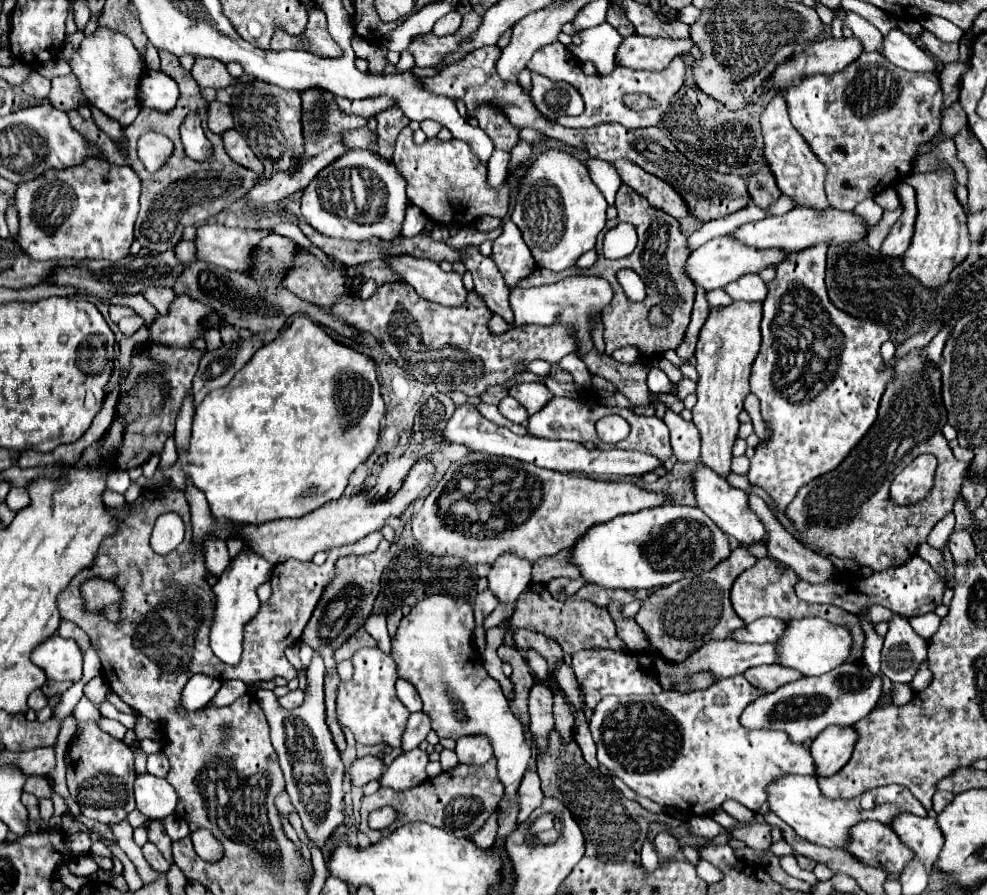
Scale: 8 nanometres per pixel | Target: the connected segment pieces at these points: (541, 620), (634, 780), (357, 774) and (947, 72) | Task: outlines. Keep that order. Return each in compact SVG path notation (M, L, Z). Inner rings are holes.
M529 584L525 592L517 598L517 608L511 618L511 628L525 628L533 632L541 632L563 648L565 654L573 656L581 650L615 650L627 652L625 642L615 632L615 622L605 608L599 608L591 602L577 602L577 600L555 600L543 584Z
M743 674L739 676L731 676L731 678L723 678L717 684L713 684L711 688L703 690L703 692L689 692L689 694L681 694L681 692L661 692L661 694L651 694L651 696L605 696L595 708L593 708L593 716L589 720L589 730L593 734L593 740L597 744L597 760L599 764L603 764L607 770L613 770L617 774L617 778L621 778L629 788L633 788L637 794L651 798L653 802L661 804L661 806L669 806L675 808L679 812L691 814L691 816L705 816L711 810L719 808L725 800L737 800L739 804L747 806L753 812L759 812L761 804L767 800L767 786L773 780L779 780L787 774L801 774L801 776L815 776L815 760L809 752L809 748L805 748L803 744L793 744L789 740L789 736L781 730L771 730L771 728L759 728L759 730L747 730L741 726L739 716L741 712L747 708L747 704L755 702L759 696L765 696L767 692L761 688L755 688L753 684L749 684L745 680Z
M375 756L357 758L349 768L349 780L353 786L365 786L369 780L379 780L383 774L383 762Z
M965 62L947 64L939 72L939 82L941 82L941 90L943 90L943 108L949 108L957 100L961 78L963 78L965 72L967 72L967 64Z

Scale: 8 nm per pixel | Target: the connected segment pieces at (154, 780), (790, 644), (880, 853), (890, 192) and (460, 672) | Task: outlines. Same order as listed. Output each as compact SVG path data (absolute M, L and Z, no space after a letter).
M151 774L137 776L135 800L137 800L137 810L149 816L151 820L161 820L165 816L175 814L175 808L179 804L175 788L167 780L161 780Z
M803 618L789 622L787 632L777 642L781 666L791 666L803 676L821 676L845 664L851 654L851 632L823 618Z
M863 822L851 830L851 844L847 846L849 854L855 854L863 864L883 868L889 874L901 874L911 852L903 848L903 842L897 840L895 832L885 824Z
M891 187L883 190L883 192L874 196L873 199L883 210L895 210L900 205L896 190Z
M443 594L429 596L421 602L417 602L407 616L401 618L401 624L397 628L397 634L391 640L391 658L395 660L397 674L399 678L411 682L417 690L417 694L423 700L423 712L431 718L431 726L437 732L439 738L461 738L469 734L485 734L491 738L495 758L499 764L499 778L505 786L503 800L499 802L499 840L495 848L499 846L503 836L509 836L517 824L515 824L515 812L517 812L517 788L521 784L521 778L527 770L529 758L531 758L531 748L525 742L523 734L523 724L513 716L507 698L501 692L501 686L487 674L483 668L483 658L477 652L473 644L473 632L475 632L475 616L473 616L473 606L463 600L455 600Z

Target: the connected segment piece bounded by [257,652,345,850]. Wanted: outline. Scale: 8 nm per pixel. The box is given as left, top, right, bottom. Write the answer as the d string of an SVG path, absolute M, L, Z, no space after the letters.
M315 652L306 670L305 702L295 710L281 708L271 690L257 692L257 700L271 726L271 742L279 756L291 804L301 816L303 830L319 850L325 846L335 828L343 822L343 796L345 796L343 762L331 740L331 732L325 724L323 676L325 676L323 658L319 652Z

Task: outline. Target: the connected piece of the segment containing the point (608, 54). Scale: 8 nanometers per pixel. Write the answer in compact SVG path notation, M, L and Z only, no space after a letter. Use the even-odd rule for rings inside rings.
M603 22L599 26L583 30L579 36L581 46L571 44L569 50L577 56L579 62L591 60L599 76L609 76L609 72L615 70L615 52L623 42L619 32L611 24Z

